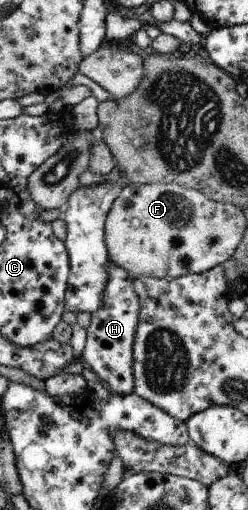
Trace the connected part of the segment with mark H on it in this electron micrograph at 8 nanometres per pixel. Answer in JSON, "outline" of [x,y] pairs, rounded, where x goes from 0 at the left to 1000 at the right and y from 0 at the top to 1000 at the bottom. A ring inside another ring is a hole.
{"outline":[[[440,514],[440,555],[423,563],[419,602],[367,616],[367,635],[347,647],[347,676],[327,708],[391,731],[448,773],[516,776],[540,771],[536,669],[560,637],[560,582],[536,567],[536,545],[504,527]]]}

